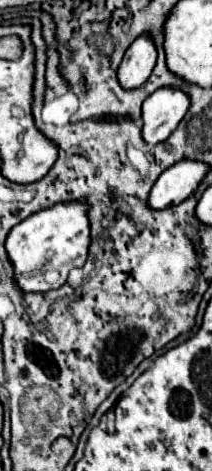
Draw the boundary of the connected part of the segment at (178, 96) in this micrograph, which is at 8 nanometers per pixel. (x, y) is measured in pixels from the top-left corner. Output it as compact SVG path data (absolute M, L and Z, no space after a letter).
M157 89L141 107L141 135L147 145L157 145L169 139L179 121L189 109L189 97L179 89Z

